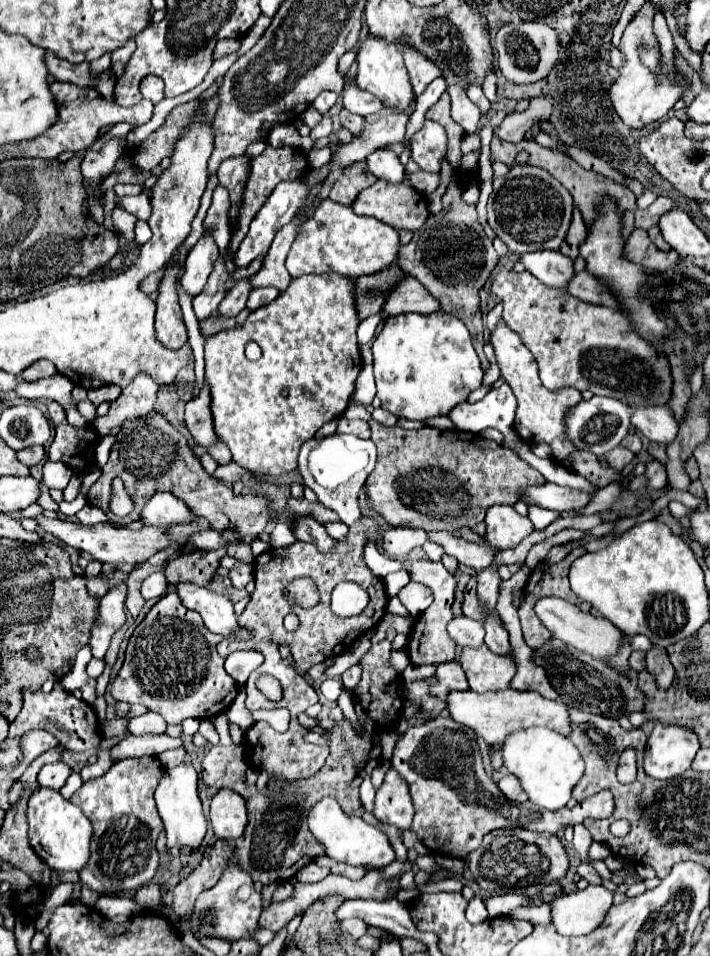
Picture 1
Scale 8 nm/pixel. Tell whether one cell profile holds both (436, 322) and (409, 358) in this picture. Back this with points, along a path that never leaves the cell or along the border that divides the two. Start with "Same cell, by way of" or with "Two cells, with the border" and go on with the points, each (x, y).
Same cell, by way of (423, 343)

